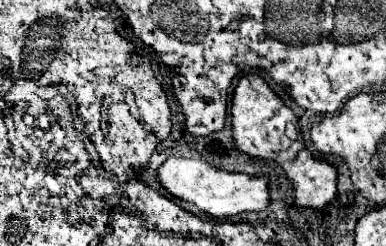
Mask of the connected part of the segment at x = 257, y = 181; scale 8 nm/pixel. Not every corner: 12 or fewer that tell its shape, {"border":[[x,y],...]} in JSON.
{"border":[[168,159],[158,179],[214,217],[264,211],[270,175]]}

